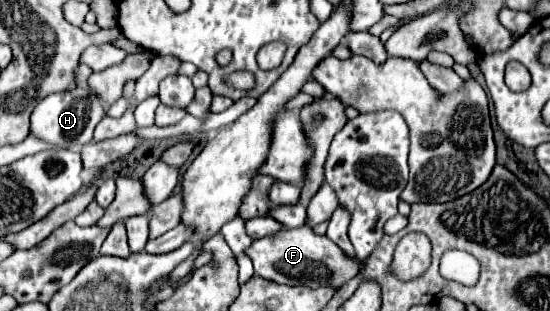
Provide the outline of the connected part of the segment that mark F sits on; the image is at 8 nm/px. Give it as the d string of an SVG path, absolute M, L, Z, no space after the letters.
M309 226L281 228L273 236L253 240L253 244L249 246L249 250L245 250L245 254L251 258L257 276L273 280L277 284L291 284L291 286L301 284L309 288L317 288L319 284L325 284L337 290L359 272L357 260L345 258L341 250L337 250L337 246L329 242L327 236L315 234Z

